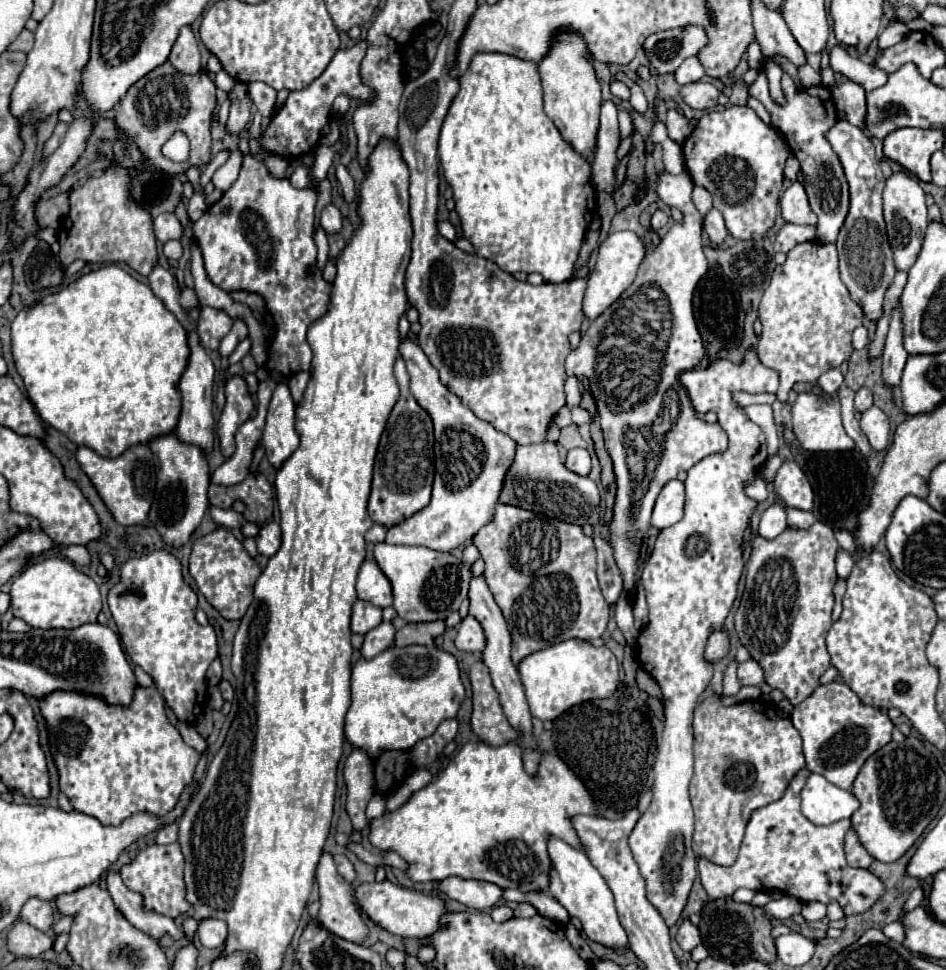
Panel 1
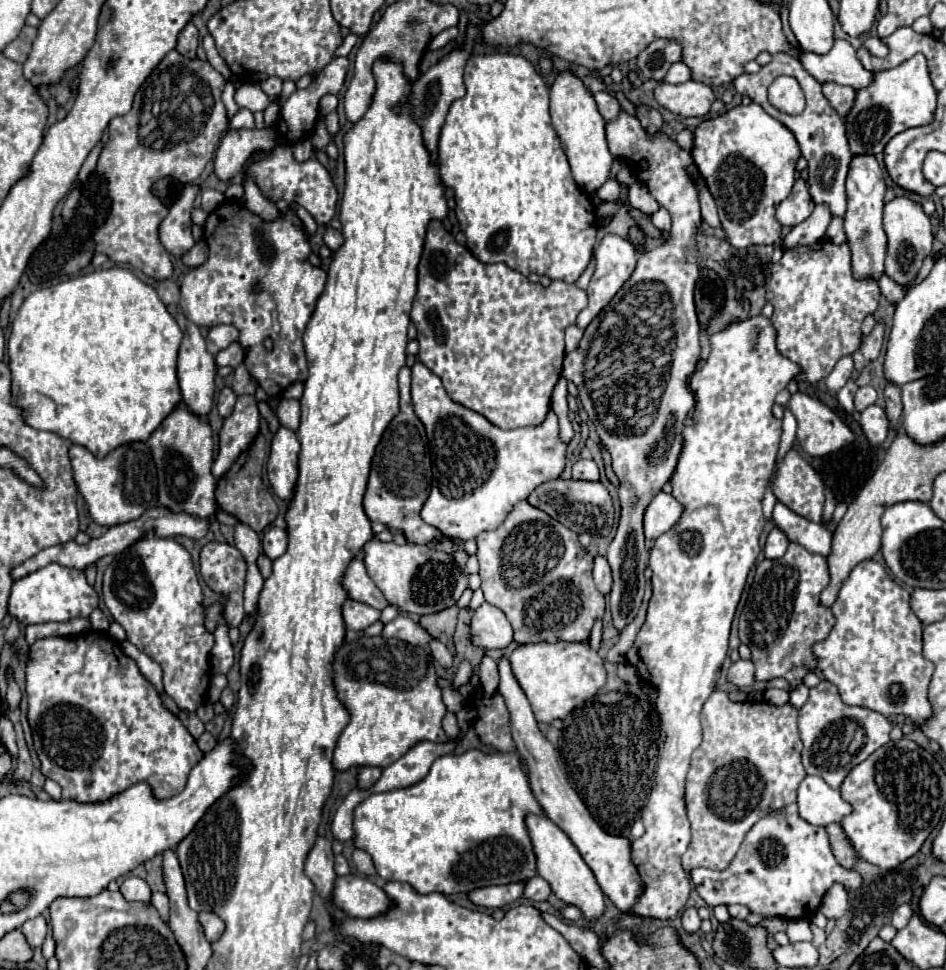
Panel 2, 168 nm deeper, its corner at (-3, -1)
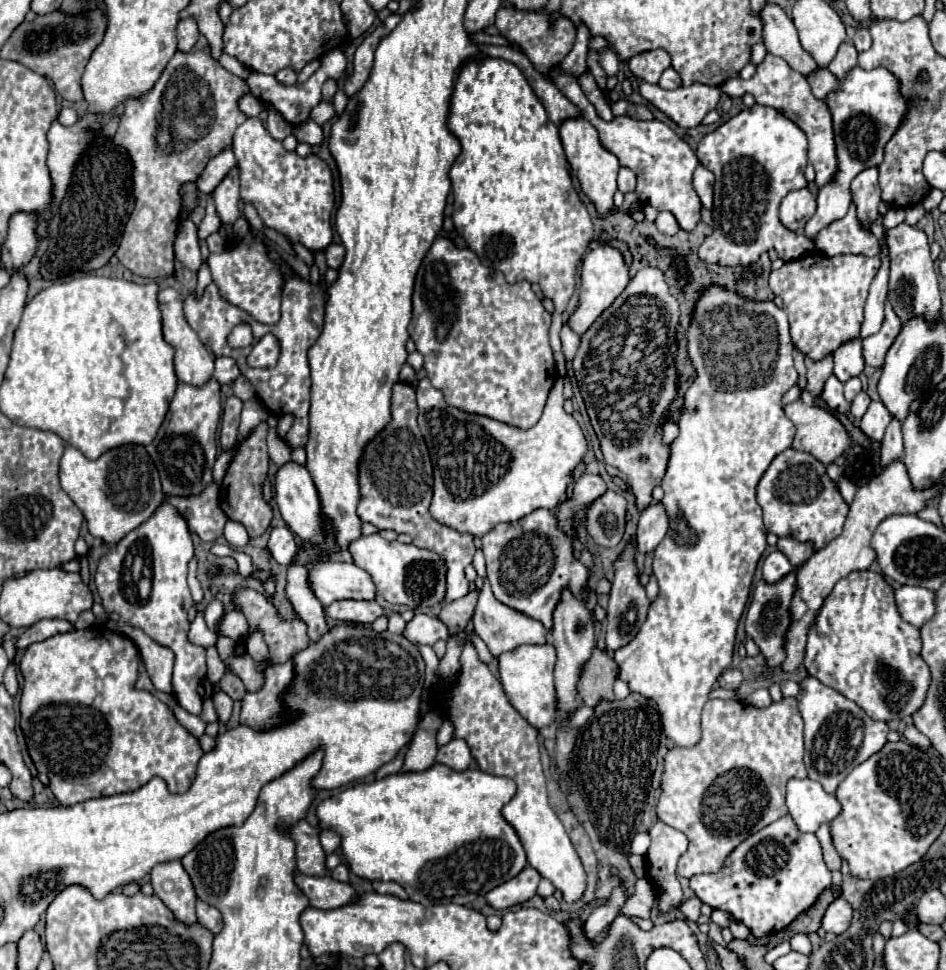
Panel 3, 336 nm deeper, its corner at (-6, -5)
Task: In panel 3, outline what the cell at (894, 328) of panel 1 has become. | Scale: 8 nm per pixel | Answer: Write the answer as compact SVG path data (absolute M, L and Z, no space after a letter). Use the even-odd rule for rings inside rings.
M891 420L887 426L885 438L881 442L881 466L889 466L895 460L903 458L903 436L901 436L901 422Z

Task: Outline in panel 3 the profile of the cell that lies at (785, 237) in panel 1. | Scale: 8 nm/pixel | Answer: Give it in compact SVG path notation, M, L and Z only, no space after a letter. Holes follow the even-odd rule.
M855 66L847 78L841 80L841 88L827 94L825 104L833 116L833 132L837 146L837 174L833 182L819 188L817 212L805 224L805 236L813 238L821 228L843 218L851 204L849 184L865 168L879 166L883 162L883 148L895 130L901 126L903 116L909 110L909 104L899 94L899 82L886 68L878 67L871 71Z

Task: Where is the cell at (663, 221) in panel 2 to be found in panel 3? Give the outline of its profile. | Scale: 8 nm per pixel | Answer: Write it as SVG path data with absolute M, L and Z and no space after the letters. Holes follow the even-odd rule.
M659 212L655 224L657 224L657 230L665 236L673 236L679 232L679 224L671 212Z

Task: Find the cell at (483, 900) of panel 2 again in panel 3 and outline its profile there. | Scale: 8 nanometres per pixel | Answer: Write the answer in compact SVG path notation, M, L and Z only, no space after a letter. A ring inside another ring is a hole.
M527 866L525 870L521 870L521 874L517 874L517 878L493 888L485 898L495 910L507 910L511 906L531 900L535 896L539 880L541 874L535 868Z

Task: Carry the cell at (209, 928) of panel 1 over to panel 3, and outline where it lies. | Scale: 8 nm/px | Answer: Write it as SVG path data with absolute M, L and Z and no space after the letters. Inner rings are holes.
M197 900L197 920L199 924L203 924L205 928L209 928L213 934L219 934L223 928L223 918L221 912L213 906L209 906L207 902Z

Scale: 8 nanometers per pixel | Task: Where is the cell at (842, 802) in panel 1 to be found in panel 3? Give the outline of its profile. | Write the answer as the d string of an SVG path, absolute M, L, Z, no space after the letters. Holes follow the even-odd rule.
M793 778L787 782L787 808L801 832L815 832L823 822L831 822L841 812L841 804L837 802L837 798L833 794L827 794L823 786L811 778Z

